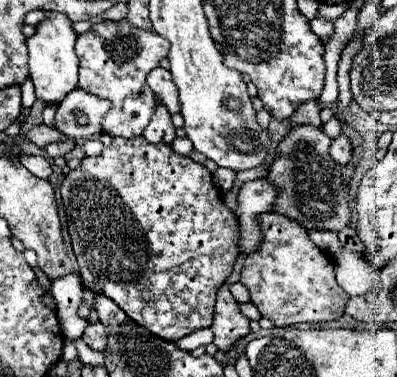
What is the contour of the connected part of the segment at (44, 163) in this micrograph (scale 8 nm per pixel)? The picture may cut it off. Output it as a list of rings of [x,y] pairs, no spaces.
[[[24,154],[24,156],[20,156],[20,162],[38,178],[48,178],[52,174],[50,162],[46,158],[42,158],[42,156],[26,156]]]

